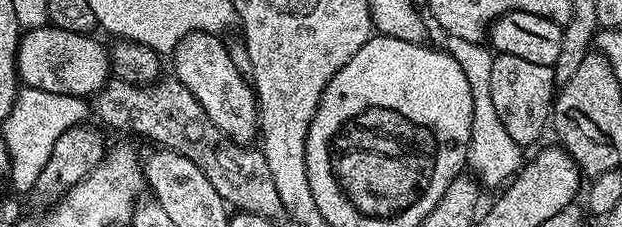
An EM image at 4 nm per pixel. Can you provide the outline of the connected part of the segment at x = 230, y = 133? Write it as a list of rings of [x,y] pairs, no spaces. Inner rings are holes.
[[[193,32],[175,46],[173,75],[204,106],[204,114],[228,138],[243,146],[255,143],[260,132],[258,97],[251,81],[234,65],[230,52],[213,32]],[[246,79],[246,80],[245,80]]]

